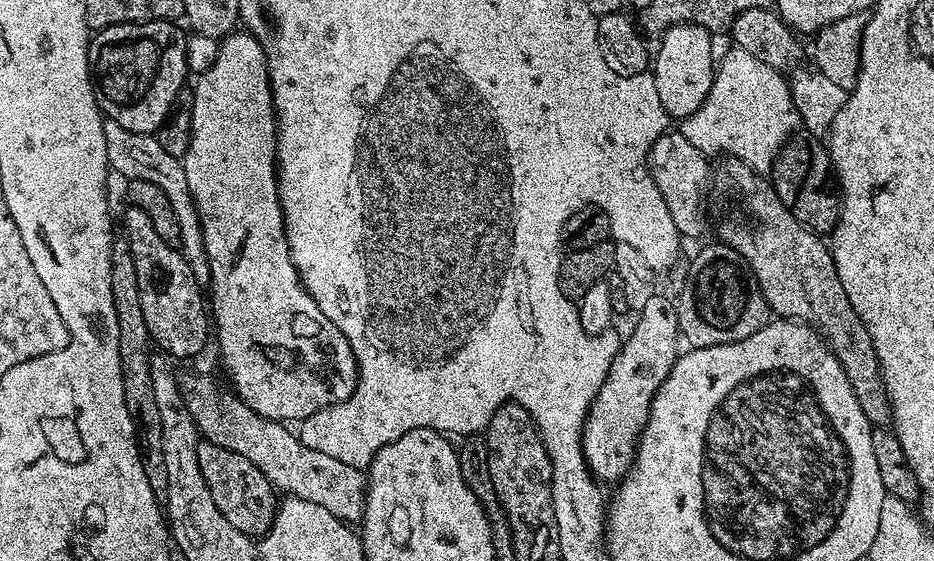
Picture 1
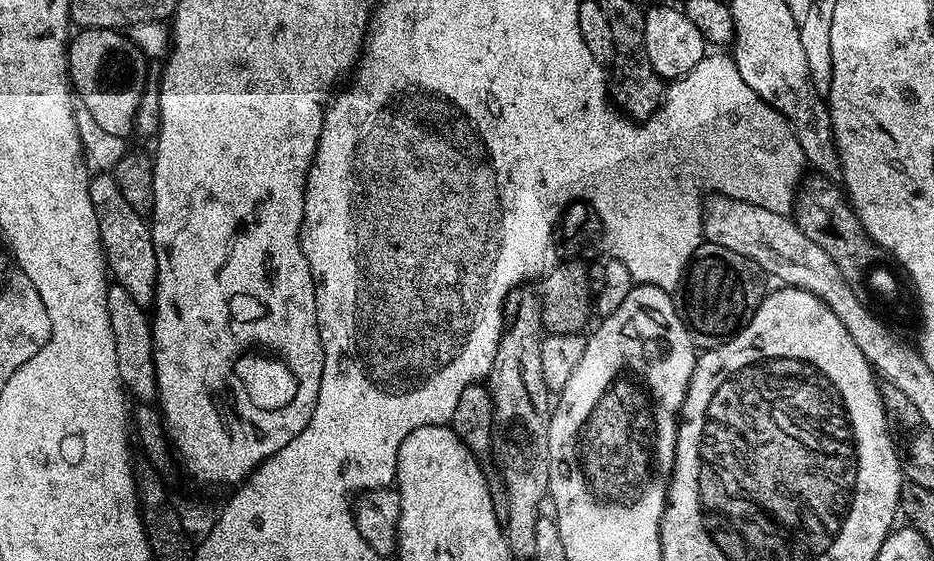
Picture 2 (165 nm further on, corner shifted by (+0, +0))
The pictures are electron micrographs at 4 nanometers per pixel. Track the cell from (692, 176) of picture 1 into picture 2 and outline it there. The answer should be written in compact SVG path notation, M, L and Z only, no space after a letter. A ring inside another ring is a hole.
M717 195L713 200L716 201L713 204L711 201L704 213L704 240L750 258L760 267L761 273L772 275L781 285L801 288L826 302L826 306L838 314L838 320L846 326L858 350L862 350L871 362L877 377L896 386L896 352L908 352L913 345L893 332L873 309L861 302L852 284L842 278L842 270L834 266L834 258L830 258L822 246L810 242L791 215L774 214L774 210L754 206L748 200L734 200L731 196Z

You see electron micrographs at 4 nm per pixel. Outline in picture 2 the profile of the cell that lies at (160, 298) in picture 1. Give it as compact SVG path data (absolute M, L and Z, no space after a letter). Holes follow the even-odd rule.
M93 175L88 181L88 189L90 202L94 202L94 210L100 219L100 241L111 279L123 286L140 308L151 309L156 298L158 266L149 221L136 212L134 206L126 202L126 198L122 198L122 190L118 190L115 175Z

